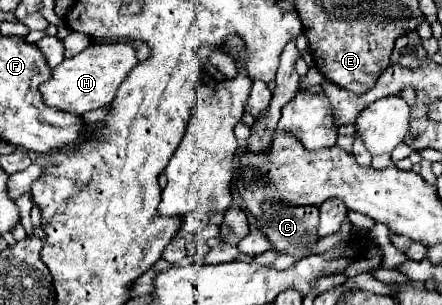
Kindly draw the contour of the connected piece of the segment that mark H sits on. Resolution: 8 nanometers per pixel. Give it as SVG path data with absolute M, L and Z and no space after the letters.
M92 44L80 54L66 58L52 70L50 80L46 80L40 86L40 94L44 98L46 106L54 106L62 112L74 112L84 114L94 108L104 108L112 102L116 94L116 86L126 78L128 70L136 66L136 52L128 44L110 44L110 46L98 46Z

